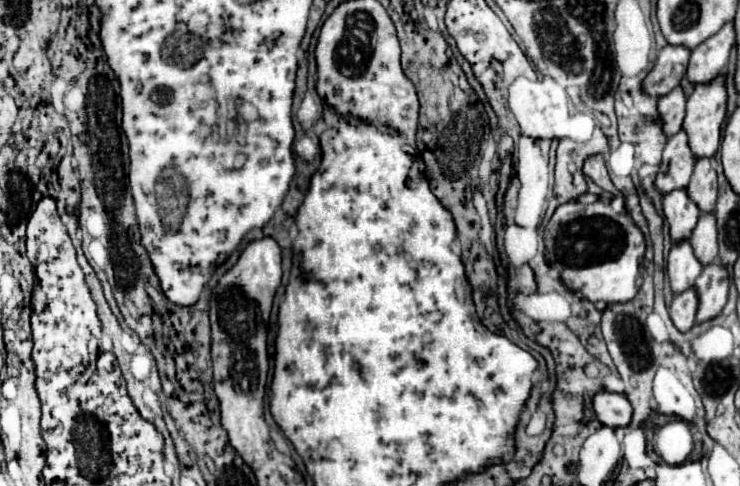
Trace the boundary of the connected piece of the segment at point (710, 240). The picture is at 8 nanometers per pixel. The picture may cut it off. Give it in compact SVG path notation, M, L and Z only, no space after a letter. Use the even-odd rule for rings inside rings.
M701 214L699 222L693 230L691 240L691 248L695 248L695 258L707 266L711 262L717 260L717 224L715 224L715 216L713 214Z

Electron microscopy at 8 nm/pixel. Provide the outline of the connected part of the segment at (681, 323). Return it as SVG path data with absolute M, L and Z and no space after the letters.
M689 288L687 292L673 298L673 302L669 306L669 316L679 332L687 332L693 328L697 306L699 306L699 300L697 300L697 294L693 288Z

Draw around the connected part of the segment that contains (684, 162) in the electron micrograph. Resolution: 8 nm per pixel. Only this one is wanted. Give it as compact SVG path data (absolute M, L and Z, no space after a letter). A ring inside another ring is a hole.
M681 130L673 138L669 138L665 144L663 160L655 176L655 188L661 194L685 188L689 184L693 166L695 166L695 158L687 146L685 132Z

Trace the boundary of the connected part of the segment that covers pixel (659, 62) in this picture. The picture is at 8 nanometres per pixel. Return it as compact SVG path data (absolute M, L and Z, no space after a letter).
M665 46L659 52L653 68L643 78L643 92L659 98L677 88L685 76L689 54L691 52L683 46Z

